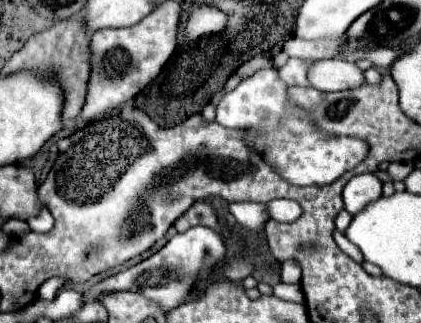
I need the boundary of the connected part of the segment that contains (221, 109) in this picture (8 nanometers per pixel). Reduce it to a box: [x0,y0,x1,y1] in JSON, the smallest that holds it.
[215,68,367,186]

